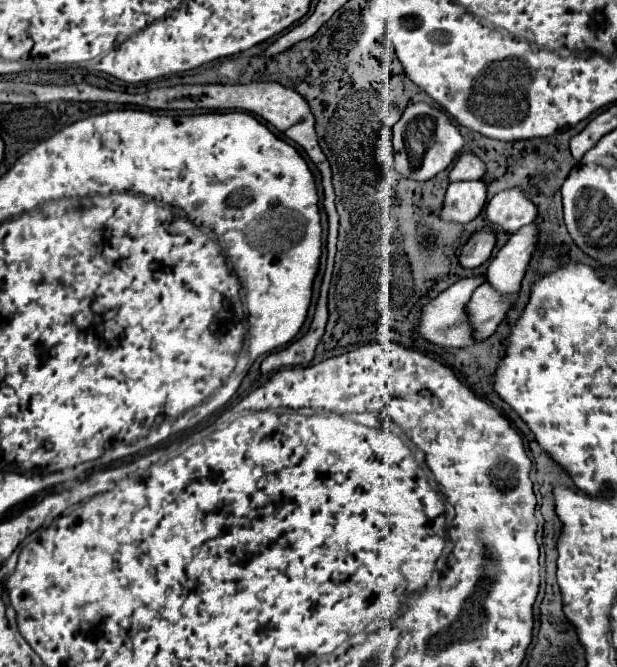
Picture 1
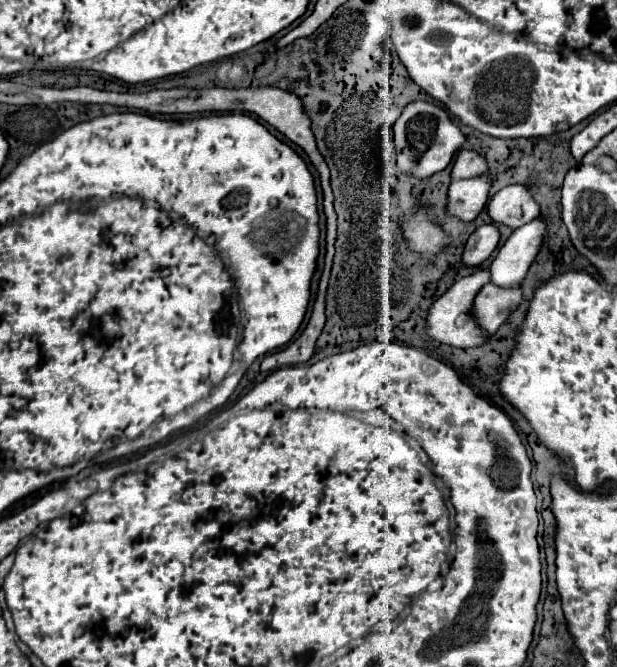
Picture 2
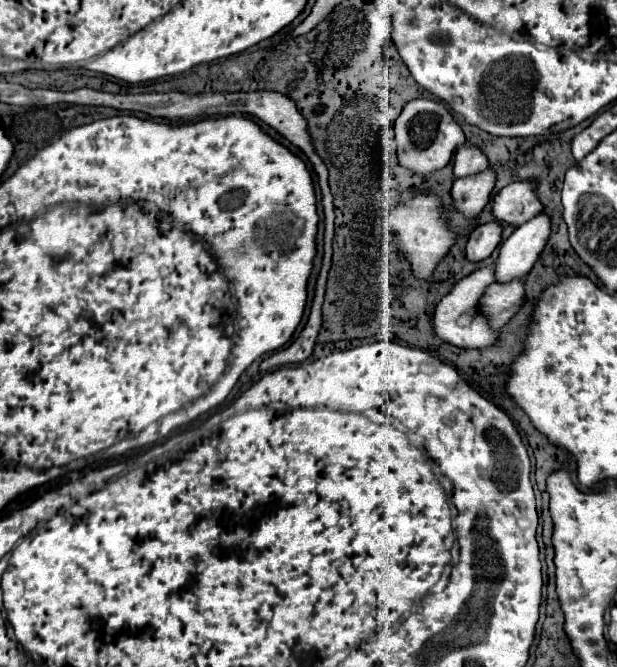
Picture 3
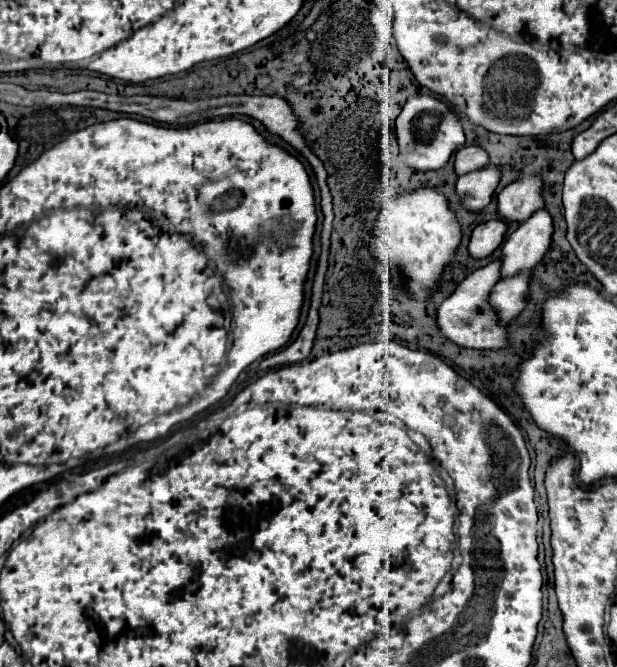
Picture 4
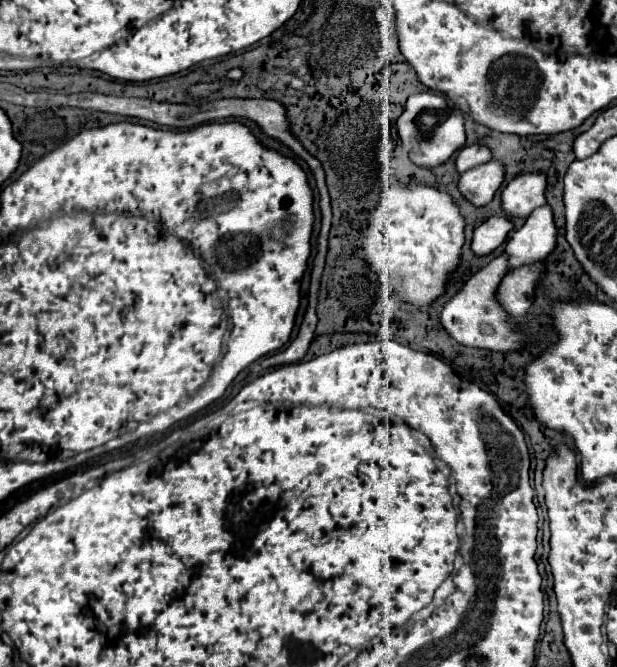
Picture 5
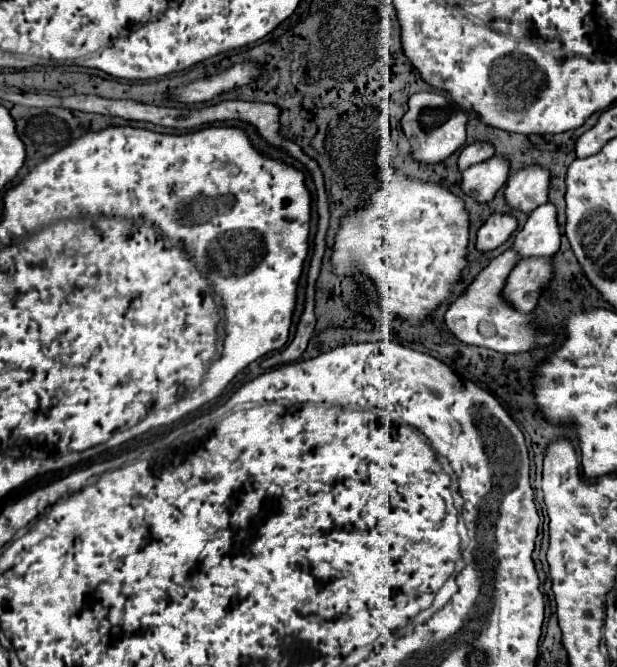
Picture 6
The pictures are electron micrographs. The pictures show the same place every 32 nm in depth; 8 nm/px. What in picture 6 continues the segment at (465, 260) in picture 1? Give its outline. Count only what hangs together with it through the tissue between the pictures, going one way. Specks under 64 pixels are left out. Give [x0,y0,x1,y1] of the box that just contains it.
[476,214,518,252]

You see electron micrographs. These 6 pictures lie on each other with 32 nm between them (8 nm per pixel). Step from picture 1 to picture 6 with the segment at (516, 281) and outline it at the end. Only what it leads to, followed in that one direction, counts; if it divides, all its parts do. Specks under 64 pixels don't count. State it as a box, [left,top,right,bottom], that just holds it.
[512,202,560,258]

